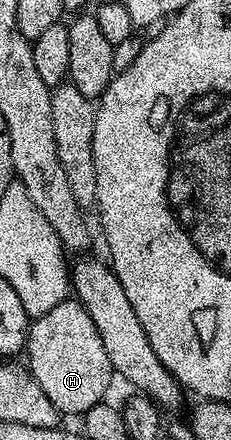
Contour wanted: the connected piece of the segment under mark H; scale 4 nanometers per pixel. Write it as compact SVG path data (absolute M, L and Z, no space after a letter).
M75 298L58 302L54 310L46 310L46 314L31 321L26 341L27 356L26 364L33 378L42 390L46 390L46 398L54 402L61 414L68 415L69 412L79 417L89 412L107 397L104 395L114 381L112 363L110 358L106 358L106 346L102 346L102 338L98 338L90 314L86 314Z

